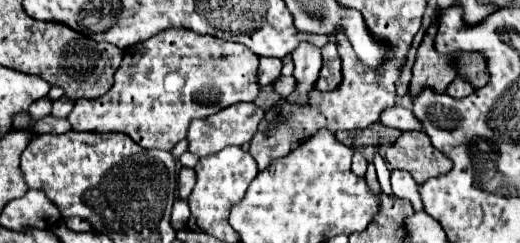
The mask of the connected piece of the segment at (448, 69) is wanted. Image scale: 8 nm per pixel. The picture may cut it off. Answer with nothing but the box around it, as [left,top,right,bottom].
[409,24,455,98]

